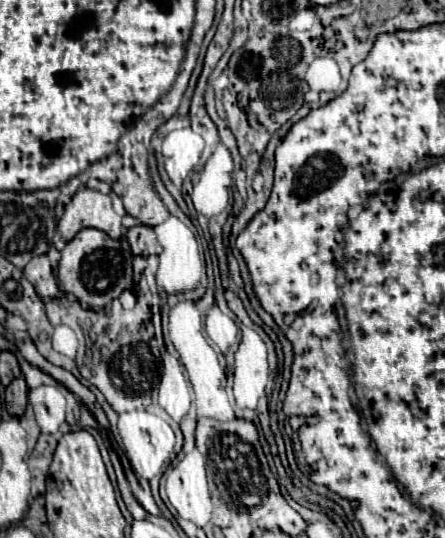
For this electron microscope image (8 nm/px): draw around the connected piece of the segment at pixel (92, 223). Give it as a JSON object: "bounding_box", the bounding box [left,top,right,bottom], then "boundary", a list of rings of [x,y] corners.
{"bounding_box":[57,187,121,241],"boundary":[[[87,187],[77,189],[57,227],[65,241],[71,241],[85,227],[95,227],[115,239],[121,237],[121,217],[113,211],[111,197]]]}

